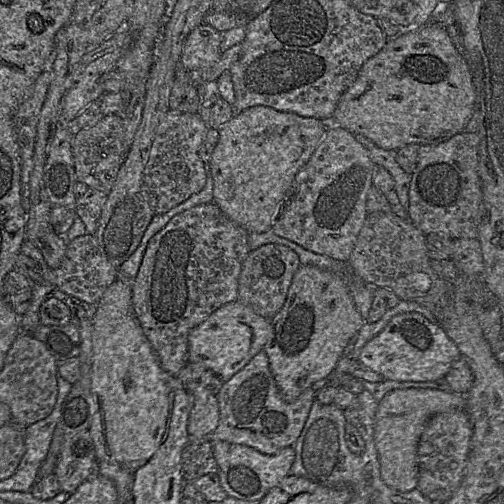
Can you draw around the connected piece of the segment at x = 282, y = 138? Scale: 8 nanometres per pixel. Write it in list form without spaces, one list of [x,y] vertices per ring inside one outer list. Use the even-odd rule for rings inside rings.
[[[253,106],[233,117],[219,130],[218,142],[209,161],[213,180],[213,202],[233,223],[250,233],[271,230],[296,174],[322,141],[330,122],[302,117],[266,106]]]

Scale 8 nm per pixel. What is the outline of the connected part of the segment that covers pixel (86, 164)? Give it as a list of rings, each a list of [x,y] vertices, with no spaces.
[[[105,115],[94,126],[80,129],[72,137],[72,156],[77,182],[108,194],[115,183],[130,147],[121,115]]]

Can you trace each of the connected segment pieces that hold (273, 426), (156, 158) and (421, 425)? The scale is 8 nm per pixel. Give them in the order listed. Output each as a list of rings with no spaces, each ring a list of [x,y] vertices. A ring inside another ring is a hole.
[[[262,350],[231,379],[224,382],[217,394],[219,423],[217,428],[203,438],[241,444],[273,455],[282,448],[293,446],[300,436],[310,409],[316,400],[318,386],[303,391],[293,402],[283,399],[269,368],[267,354]]]
[[[168,109],[161,119],[143,169],[149,203],[155,214],[169,211],[203,189],[206,175],[199,150],[208,128],[198,113],[182,113]]]
[[[424,388],[395,389],[379,402],[374,421],[374,442],[379,456],[381,478],[389,487],[407,492],[417,488],[417,446],[429,419],[439,413],[467,407],[467,394]]]

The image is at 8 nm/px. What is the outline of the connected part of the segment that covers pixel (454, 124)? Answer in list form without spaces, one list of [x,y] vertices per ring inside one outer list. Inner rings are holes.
[[[426,24],[405,29],[369,58],[358,72],[353,84],[342,94],[331,119],[352,135],[361,134],[378,147],[398,150],[408,144],[436,145],[462,132],[475,106],[476,91],[473,71],[465,55],[458,51],[446,30]]]

